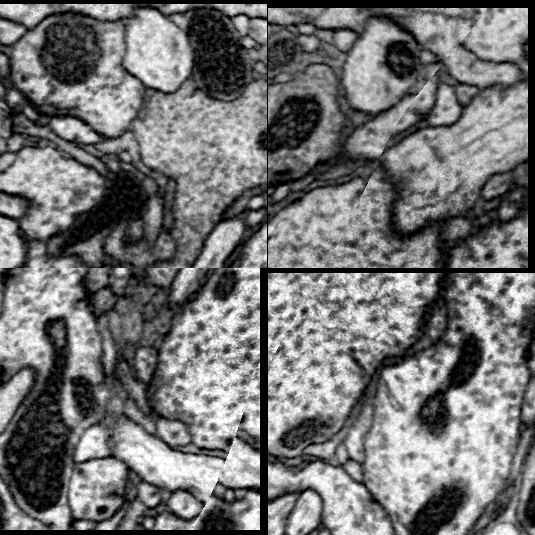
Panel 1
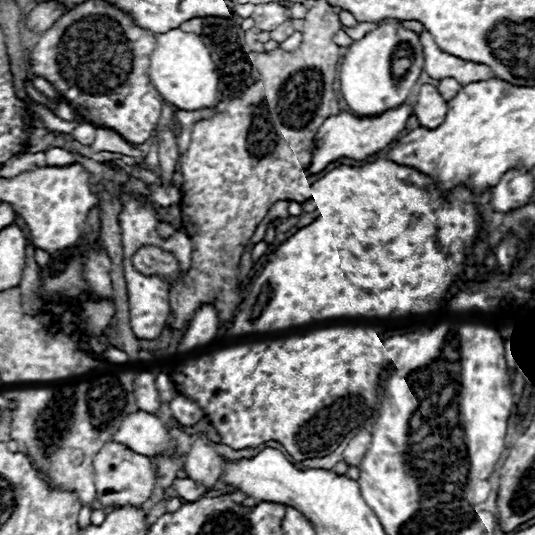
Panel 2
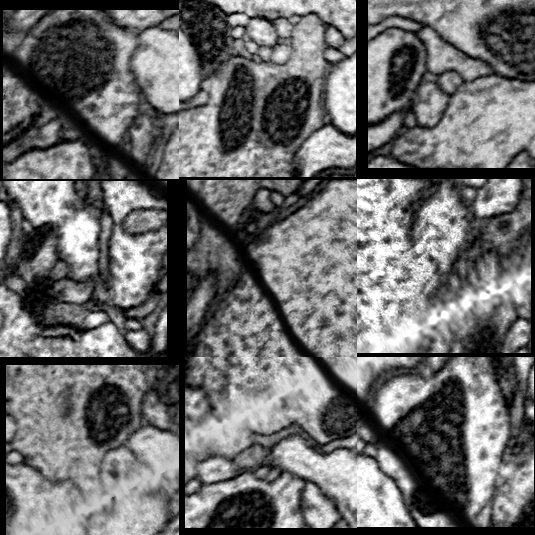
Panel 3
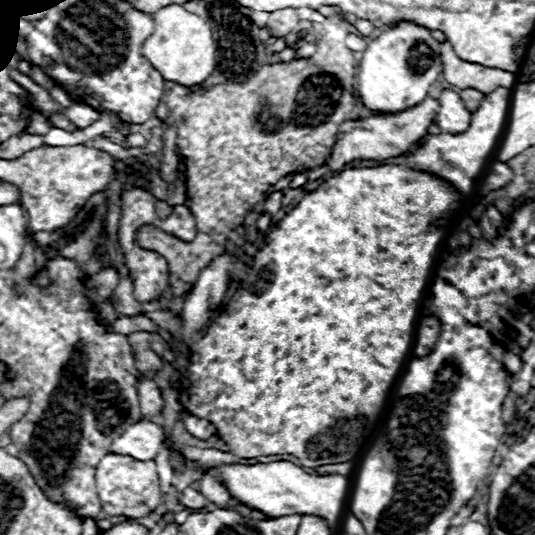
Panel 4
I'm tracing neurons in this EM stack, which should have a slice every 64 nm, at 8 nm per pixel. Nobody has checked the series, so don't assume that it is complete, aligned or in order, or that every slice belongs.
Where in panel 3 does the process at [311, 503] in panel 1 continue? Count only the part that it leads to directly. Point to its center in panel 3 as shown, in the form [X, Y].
[320, 511]

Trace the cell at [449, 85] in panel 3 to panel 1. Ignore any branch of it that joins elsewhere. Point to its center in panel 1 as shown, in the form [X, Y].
[463, 93]

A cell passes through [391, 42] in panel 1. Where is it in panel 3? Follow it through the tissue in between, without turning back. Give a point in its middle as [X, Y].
[379, 79]

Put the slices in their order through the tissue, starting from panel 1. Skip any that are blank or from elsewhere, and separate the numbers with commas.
1, 4, 2, 3

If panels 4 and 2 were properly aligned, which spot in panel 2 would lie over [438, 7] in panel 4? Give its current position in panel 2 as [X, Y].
[423, 0]

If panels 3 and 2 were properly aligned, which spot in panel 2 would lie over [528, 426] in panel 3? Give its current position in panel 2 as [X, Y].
[526, 395]

